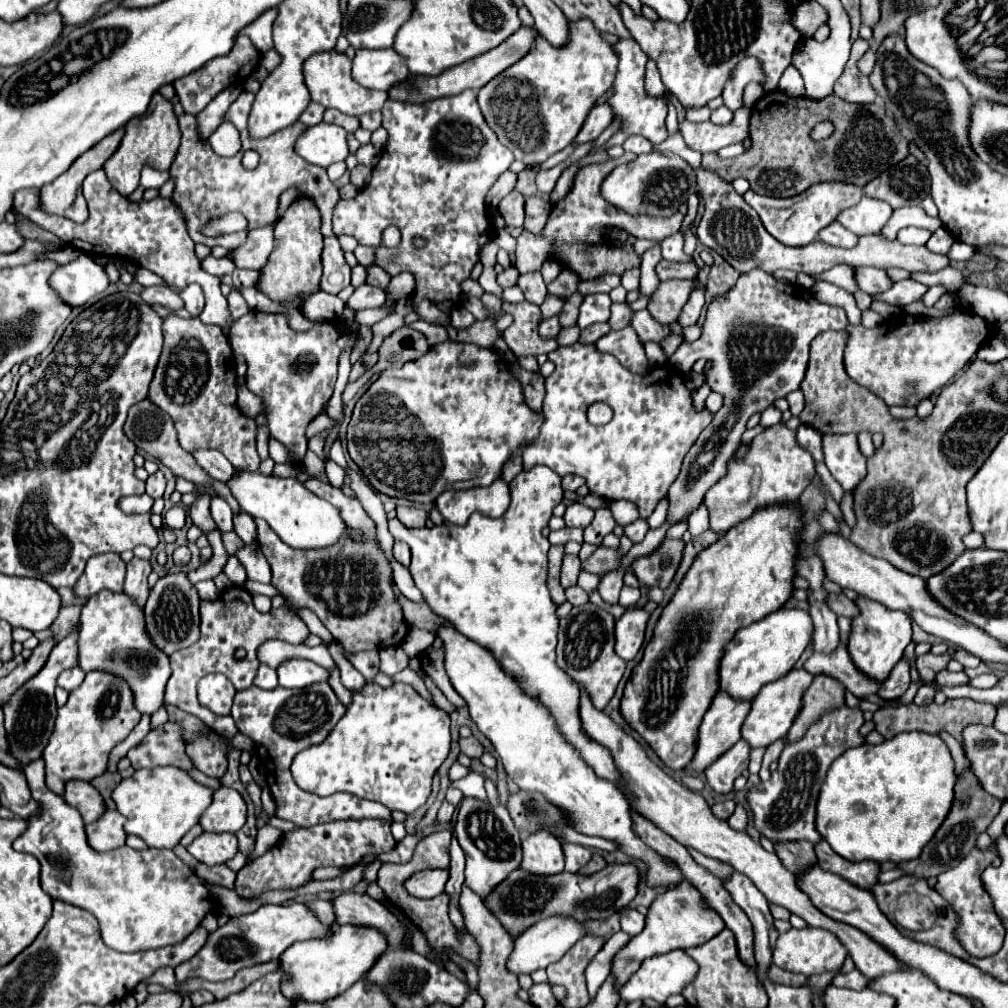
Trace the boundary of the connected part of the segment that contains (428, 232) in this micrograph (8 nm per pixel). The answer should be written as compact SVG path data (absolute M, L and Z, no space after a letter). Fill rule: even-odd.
M464 90L456 96L446 96L438 100L430 100L424 104L410 104L398 100L386 100L382 108L382 126L388 130L388 144L382 150L380 162L372 172L372 178L366 188L358 190L358 194L350 200L340 200L334 208L332 230L336 236L352 236L358 244L374 248L374 264L380 266L390 276L408 270L416 278L416 288L410 296L412 308L420 320L448 326L450 312L460 304L462 288L460 284L470 278L474 264L478 262L480 248L492 240L492 224L488 222L486 212L486 194L492 184L498 180L502 172L514 162L514 156L496 134L486 124L474 90ZM390 224L396 224L402 240L396 248L386 248L382 244L382 230ZM414 236L424 236L428 240L424 250L416 250L412 240Z

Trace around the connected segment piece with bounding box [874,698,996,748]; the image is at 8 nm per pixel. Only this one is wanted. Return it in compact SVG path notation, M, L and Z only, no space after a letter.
M956 698L956 700L948 700L946 704L938 706L938 704L928 704L928 706L916 706L916 704L904 704L898 708L880 708L874 712L874 724L876 730L884 736L884 738L894 738L900 732L908 732L908 730L920 730L920 732L928 732L928 734L940 734L942 730L946 730L948 734L952 734L964 748L962 742L962 730L968 724L984 724L984 726L992 726L996 718L996 706L992 704L982 704L982 702L974 702L970 698Z

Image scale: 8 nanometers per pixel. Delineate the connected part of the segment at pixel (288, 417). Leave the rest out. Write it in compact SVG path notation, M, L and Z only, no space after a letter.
M256 310L236 320L230 332L230 346L234 354L242 354L248 364L246 386L250 392L264 398L268 406L270 434L294 452L296 466L302 464L308 450L306 426L318 416L334 392L338 356L346 348L348 338L350 336L340 322L322 320L322 326L316 322L312 330L296 332L288 326L286 316Z

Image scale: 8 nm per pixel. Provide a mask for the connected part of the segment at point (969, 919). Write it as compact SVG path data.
M990 846L988 850L972 850L956 868L950 868L948 872L942 872L938 876L938 882L934 886L934 890L944 896L954 910L960 916L960 926L956 930L958 940L962 942L962 946L972 954L972 956L992 956L1000 950L1002 940L1004 940L1004 926L1000 924L1000 918L994 912L992 900L990 896L984 892L980 874L984 872L984 868L988 864L1000 864L1000 860L996 860L996 850Z

